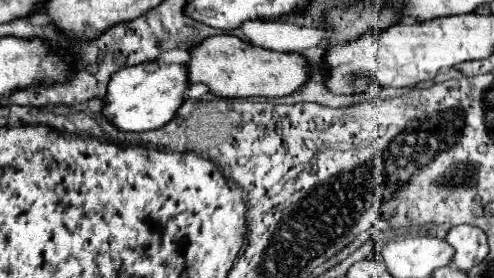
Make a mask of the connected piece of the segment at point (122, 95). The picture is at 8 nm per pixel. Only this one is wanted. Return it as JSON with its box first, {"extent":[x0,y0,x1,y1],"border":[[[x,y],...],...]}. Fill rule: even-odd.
{"extent":[104,61,190,131],"border":[[[150,61],[150,71],[146,65],[124,67],[120,73],[112,75],[108,85],[108,103],[104,115],[122,131],[150,131],[166,125],[180,105],[184,103],[184,91],[190,87],[188,69],[180,63],[162,63]]]}

